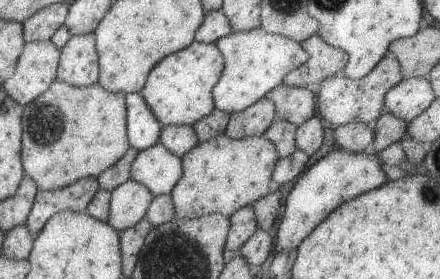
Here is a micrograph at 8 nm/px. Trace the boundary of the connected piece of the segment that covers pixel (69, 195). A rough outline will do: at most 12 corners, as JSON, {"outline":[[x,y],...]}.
{"outline":[[91,176],[38,190],[24,224],[36,236],[54,213],[85,211],[98,189]]}

